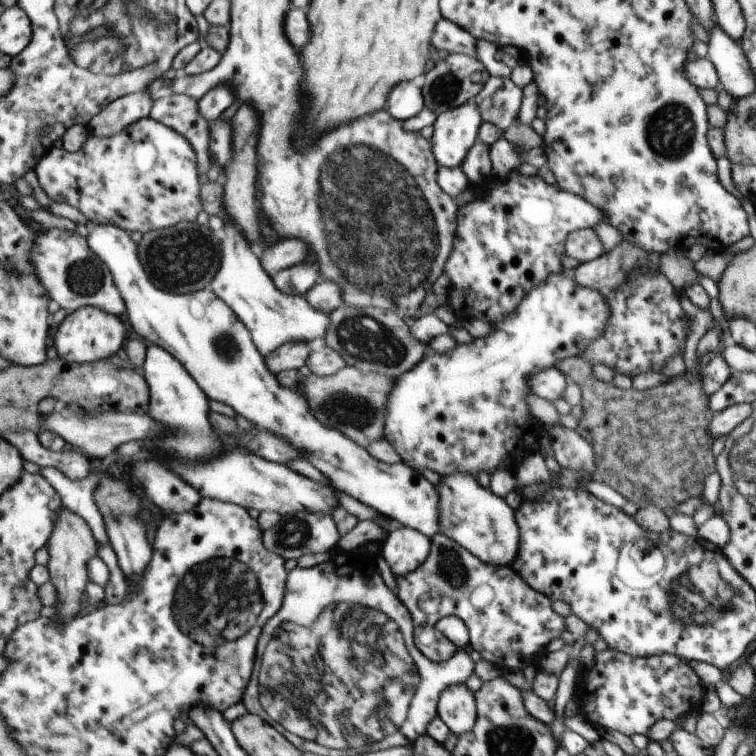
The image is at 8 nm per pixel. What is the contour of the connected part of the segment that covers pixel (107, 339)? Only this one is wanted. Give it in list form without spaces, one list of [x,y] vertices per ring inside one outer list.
[[[86,306],[68,314],[65,320],[59,324],[55,340],[53,342],[57,354],[70,363],[97,362],[103,358],[112,358],[113,354],[122,354],[127,338],[127,326],[123,318],[96,306]]]

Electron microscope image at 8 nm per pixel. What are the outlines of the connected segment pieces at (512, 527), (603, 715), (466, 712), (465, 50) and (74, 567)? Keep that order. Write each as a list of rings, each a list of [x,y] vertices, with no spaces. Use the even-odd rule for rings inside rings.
[[[469,473],[441,475],[435,488],[441,511],[439,532],[482,559],[484,563],[509,567],[517,554],[519,531],[514,512],[505,503],[504,497],[499,497],[488,487],[479,485],[476,476]]]
[[[605,649],[594,655],[591,668],[577,672],[573,695],[577,696],[580,708],[578,714],[594,727],[602,730],[614,730],[621,734],[643,734],[650,732],[650,726],[657,721],[680,720],[689,712],[698,713],[704,686],[685,660],[673,655],[663,654],[653,657],[635,657],[627,652]]]
[[[464,684],[449,685],[441,692],[436,715],[455,736],[470,731],[476,717],[473,692]]]
[[[450,20],[439,22],[439,30],[435,30],[435,48],[443,48],[445,54],[461,53],[477,59],[475,42],[474,36]]]
[[[63,506],[56,518],[55,528],[49,537],[46,548],[49,552],[47,565],[52,576],[51,582],[57,588],[56,594],[59,596],[54,607],[57,609],[59,617],[67,622],[70,620],[68,618],[76,618],[75,616],[82,609],[79,600],[90,581],[88,566],[90,560],[98,555],[99,547],[100,544],[95,540],[93,530],[85,522],[85,518],[81,518],[75,511]]]

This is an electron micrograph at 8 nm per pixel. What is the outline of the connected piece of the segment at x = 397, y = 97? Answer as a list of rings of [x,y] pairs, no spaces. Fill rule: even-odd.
[[[403,82],[403,86],[395,86],[395,94],[391,94],[391,100],[388,98],[385,110],[394,119],[404,121],[418,115],[423,107],[420,88],[411,82]]]

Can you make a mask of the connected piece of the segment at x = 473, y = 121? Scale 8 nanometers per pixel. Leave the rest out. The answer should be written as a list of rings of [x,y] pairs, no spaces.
[[[474,100],[436,116],[430,138],[431,152],[442,167],[459,167],[477,140],[482,117]]]

